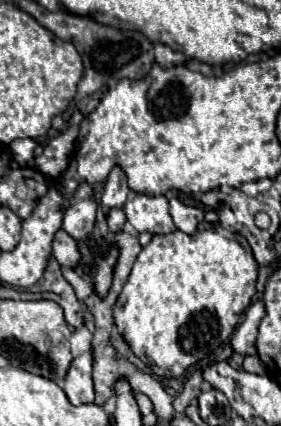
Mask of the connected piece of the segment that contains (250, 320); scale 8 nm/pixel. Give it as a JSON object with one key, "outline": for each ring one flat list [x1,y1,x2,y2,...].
{"outline":[[263,301,251,303,245,313,245,321,236,328,230,340,234,352,243,356,257,353,255,337,257,337,257,327,261,317,263,317]]}

